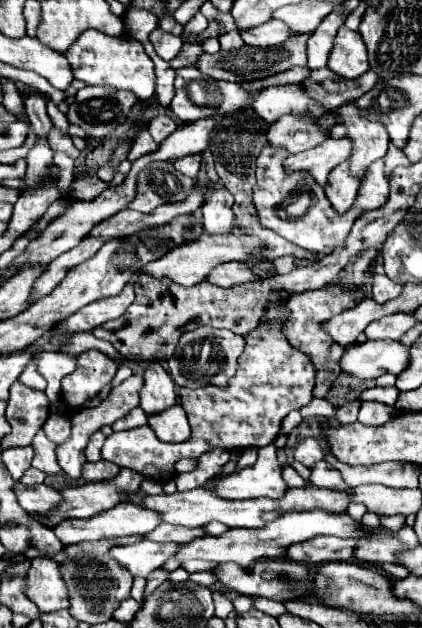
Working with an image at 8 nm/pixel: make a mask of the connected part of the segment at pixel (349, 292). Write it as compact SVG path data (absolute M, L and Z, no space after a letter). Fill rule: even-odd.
M330 283L322 289L312 289L312 291L306 291L306 293L300 293L300 295L292 295L288 299L288 311L290 311L290 317L288 321L284 323L284 333L286 337L290 339L290 343L294 347L298 347L300 351L308 353L312 357L312 363L316 365L316 387L314 387L314 397L326 397L328 391L332 389L336 377L340 375L340 359L342 359L342 353L344 353L344 347L338 345L324 329L322 325L342 313L344 309L348 307L354 307L358 305L362 299L366 297L366 291L358 285L344 285L344 283Z

